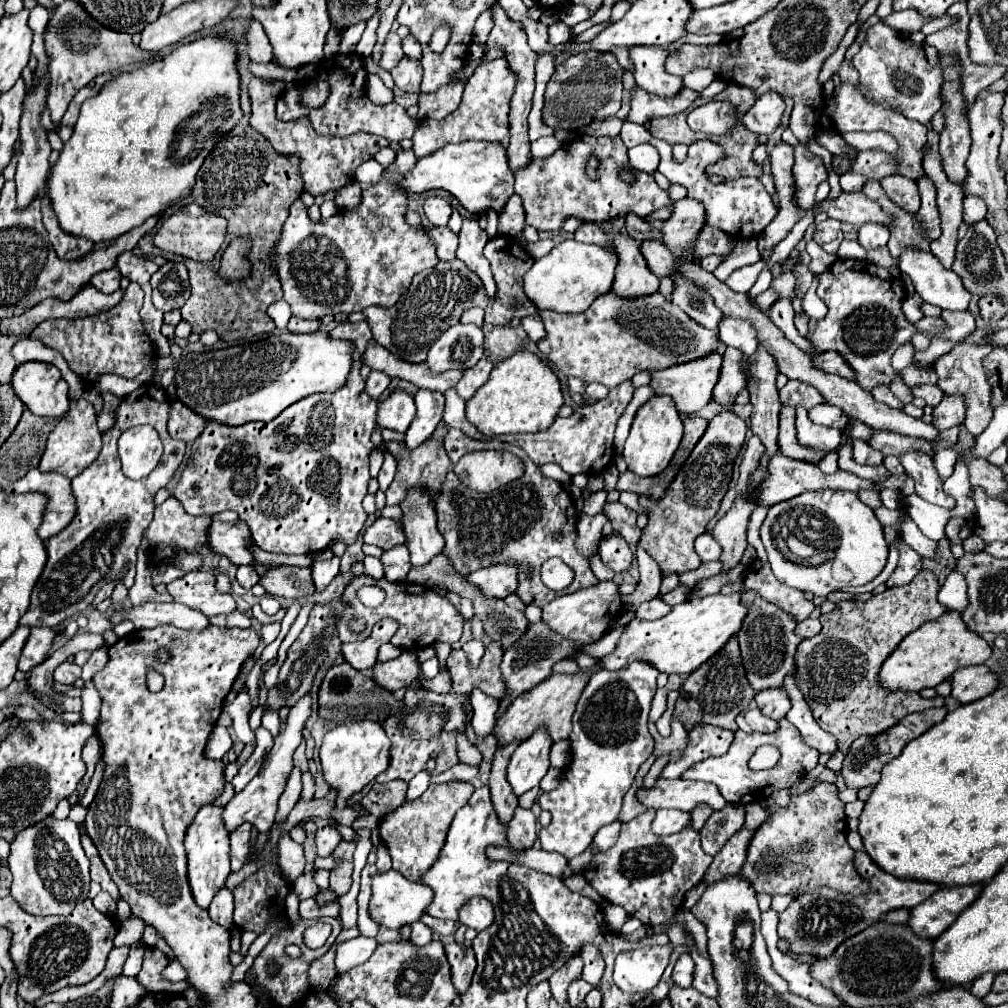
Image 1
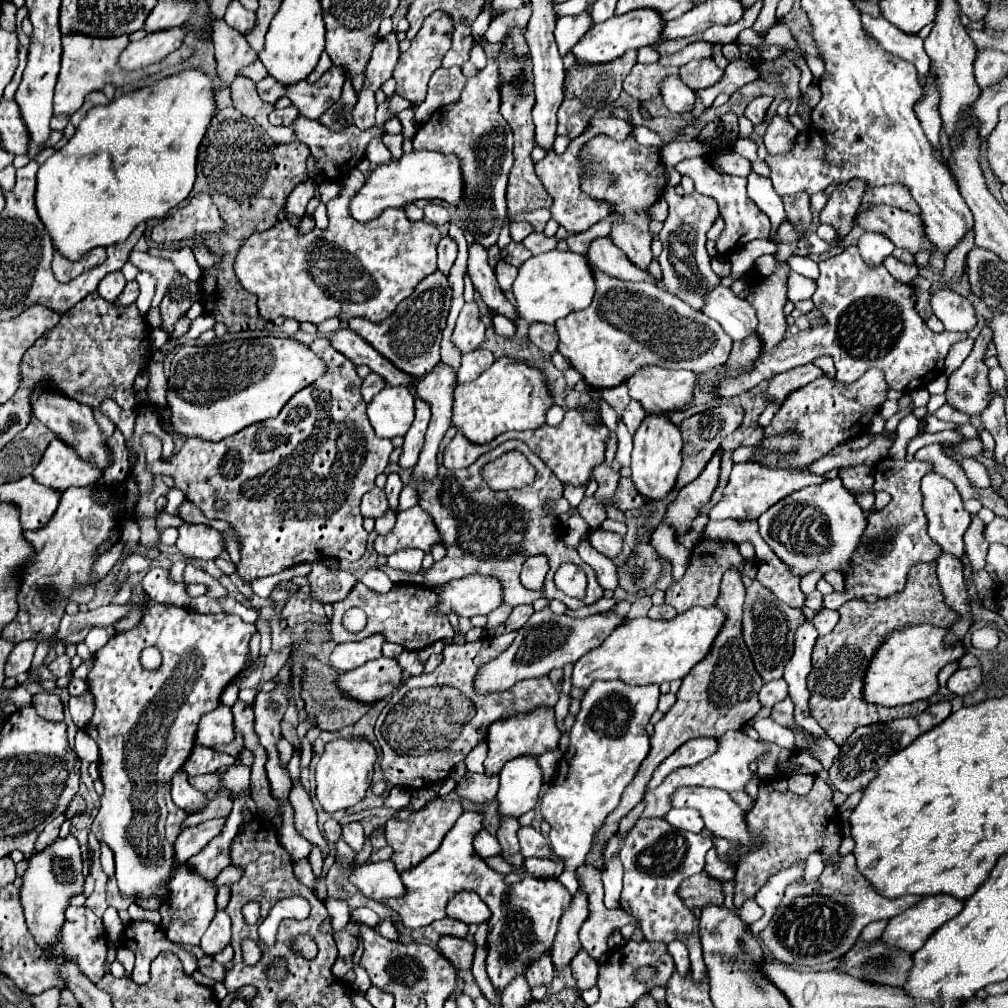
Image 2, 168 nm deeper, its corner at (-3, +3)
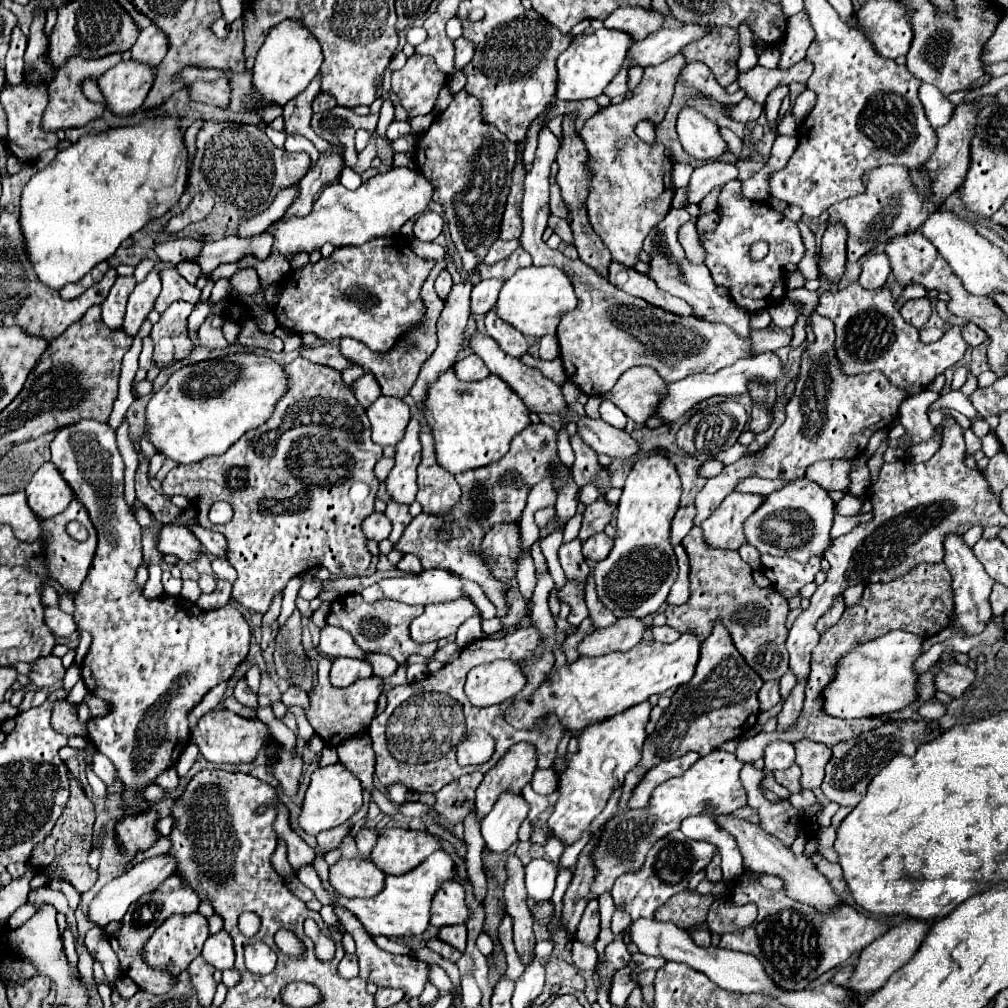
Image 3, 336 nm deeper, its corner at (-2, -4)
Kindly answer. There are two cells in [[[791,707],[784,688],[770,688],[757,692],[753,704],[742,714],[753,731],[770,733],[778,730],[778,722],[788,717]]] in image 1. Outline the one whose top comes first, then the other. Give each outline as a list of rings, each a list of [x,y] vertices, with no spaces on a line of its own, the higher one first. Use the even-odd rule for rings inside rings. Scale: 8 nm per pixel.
[[[770,688],[757,692],[753,701],[764,716],[775,720],[777,723],[788,717],[792,704],[784,688]]]
[[[751,704],[742,714],[747,724],[757,733],[775,732],[779,728],[779,724],[775,720],[764,716],[759,711],[759,707],[754,706],[754,704]]]

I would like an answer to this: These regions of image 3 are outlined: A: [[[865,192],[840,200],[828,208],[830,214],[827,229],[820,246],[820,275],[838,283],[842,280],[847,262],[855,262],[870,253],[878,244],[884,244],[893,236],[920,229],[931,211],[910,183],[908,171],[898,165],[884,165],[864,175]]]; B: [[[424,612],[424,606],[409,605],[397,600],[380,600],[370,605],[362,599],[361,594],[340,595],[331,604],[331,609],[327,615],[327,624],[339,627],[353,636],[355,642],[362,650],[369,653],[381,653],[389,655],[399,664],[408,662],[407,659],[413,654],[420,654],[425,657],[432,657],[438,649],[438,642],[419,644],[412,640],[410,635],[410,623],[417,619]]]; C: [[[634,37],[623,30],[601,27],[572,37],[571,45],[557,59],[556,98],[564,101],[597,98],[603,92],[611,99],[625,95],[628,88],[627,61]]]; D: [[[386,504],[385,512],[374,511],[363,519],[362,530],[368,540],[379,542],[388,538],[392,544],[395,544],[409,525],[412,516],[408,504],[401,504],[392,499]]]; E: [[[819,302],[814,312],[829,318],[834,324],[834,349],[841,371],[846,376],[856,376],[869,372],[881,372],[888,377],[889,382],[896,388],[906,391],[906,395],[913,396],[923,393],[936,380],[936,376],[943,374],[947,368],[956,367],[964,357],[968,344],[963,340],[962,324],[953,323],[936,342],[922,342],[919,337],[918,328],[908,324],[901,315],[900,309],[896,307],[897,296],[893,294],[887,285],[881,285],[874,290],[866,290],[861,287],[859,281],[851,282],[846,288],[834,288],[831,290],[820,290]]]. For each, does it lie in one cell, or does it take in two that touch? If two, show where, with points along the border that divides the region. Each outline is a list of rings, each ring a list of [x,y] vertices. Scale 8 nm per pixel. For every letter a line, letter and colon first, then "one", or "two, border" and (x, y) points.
A: two, border (828, 223), (838, 221), (844, 224), (847, 232), (846, 259), (848, 261)
B: one
C: two, border (626, 66), (608, 82), (604, 91)
D: two, border (385, 511), (391, 525), (388, 537)
E: one

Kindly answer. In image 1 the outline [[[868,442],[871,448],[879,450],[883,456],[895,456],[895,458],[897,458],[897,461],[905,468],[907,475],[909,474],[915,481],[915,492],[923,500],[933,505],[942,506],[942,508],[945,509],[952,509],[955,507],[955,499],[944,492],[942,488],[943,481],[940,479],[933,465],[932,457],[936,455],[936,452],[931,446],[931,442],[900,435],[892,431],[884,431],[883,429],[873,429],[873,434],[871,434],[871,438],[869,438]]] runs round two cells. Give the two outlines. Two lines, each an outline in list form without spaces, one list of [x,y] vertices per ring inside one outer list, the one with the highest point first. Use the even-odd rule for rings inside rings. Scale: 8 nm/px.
[[[873,429],[868,445],[879,450],[883,456],[895,456],[898,458],[904,452],[917,451],[928,454],[931,457],[936,455],[931,442],[923,439],[915,439],[909,436],[900,435],[883,429]]]
[[[908,451],[897,458],[897,461],[905,468],[907,475],[915,481],[915,492],[923,500],[942,508],[955,507],[955,499],[944,492],[943,481],[940,479],[932,457],[923,452]]]

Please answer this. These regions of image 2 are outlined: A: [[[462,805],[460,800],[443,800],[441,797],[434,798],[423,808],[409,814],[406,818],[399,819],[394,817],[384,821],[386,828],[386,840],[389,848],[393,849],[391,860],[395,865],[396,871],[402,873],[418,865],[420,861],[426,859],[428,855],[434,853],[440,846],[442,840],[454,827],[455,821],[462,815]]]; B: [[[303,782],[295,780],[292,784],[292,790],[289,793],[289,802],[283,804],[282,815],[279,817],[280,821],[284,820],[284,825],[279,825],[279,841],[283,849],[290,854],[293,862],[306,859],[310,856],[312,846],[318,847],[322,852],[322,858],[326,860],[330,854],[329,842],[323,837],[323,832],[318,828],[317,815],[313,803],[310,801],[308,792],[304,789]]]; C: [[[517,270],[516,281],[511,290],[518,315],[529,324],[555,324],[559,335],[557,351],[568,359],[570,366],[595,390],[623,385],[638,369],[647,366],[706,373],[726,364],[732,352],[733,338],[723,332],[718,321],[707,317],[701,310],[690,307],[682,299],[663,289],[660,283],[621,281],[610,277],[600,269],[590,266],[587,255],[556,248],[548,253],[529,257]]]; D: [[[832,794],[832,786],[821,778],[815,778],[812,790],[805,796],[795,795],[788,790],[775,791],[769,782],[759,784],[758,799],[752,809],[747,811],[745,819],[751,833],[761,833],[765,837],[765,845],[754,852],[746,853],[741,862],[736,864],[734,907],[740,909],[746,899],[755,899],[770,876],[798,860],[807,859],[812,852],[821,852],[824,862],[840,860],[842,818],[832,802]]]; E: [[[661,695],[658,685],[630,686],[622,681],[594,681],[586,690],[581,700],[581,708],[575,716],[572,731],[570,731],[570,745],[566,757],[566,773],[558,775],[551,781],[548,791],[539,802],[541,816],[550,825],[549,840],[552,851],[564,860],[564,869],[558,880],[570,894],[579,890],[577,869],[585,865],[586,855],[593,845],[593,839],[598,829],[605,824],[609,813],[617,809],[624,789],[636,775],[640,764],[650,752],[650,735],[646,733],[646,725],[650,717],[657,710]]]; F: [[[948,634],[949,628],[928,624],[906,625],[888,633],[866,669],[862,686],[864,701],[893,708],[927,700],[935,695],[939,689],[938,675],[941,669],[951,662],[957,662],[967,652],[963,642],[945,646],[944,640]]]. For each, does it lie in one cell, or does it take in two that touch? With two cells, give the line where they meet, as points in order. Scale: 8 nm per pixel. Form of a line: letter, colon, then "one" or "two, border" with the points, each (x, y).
A: one
B: two, border (289, 802), (293, 810), (293, 826), (311, 846)
C: two, border (591, 266), (594, 281), (591, 301), (584, 308), (569, 312), (555, 323)
D: one
E: one
F: one

